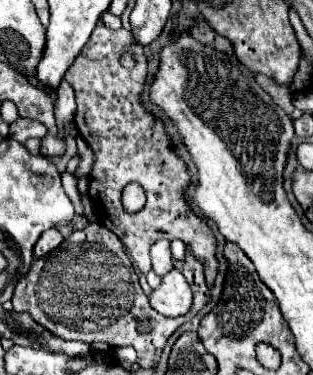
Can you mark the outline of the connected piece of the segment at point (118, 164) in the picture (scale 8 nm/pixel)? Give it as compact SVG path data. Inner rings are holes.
M105 26L95 28L89 42L65 72L65 80L73 86L77 98L75 126L95 154L87 194L99 222L107 224L105 228L117 234L133 264L143 274L151 270L151 246L161 238L179 238L191 246L191 252L203 262L207 286L213 288L219 270L215 258L217 240L207 222L203 222L187 204L187 186L191 180L187 164L171 148L171 136L163 122L141 104L145 76L147 58L143 46L135 42L129 30L109 30ZM125 52L135 58L133 68L121 66L121 56ZM129 182L137 182L147 194L147 204L137 214L127 214L121 206L121 192Z

